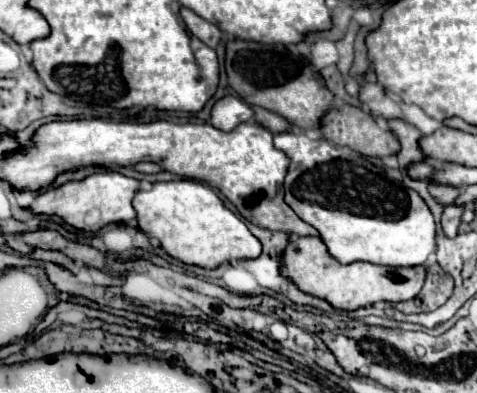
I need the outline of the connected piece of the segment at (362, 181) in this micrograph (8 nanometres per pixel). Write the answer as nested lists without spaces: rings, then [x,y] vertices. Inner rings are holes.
[[[290,132],[274,136],[274,146],[290,158],[288,174],[284,178],[284,200],[300,220],[318,230],[320,240],[326,244],[330,256],[340,264],[362,260],[384,266],[418,266],[426,264],[426,258],[436,250],[436,224],[424,200],[402,182],[390,182],[368,158],[348,148],[338,150],[326,140],[310,140],[304,134]]]

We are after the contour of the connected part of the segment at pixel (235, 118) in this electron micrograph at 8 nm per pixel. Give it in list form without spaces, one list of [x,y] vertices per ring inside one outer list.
[[[238,96],[220,98],[210,112],[210,124],[224,132],[234,130],[234,126],[222,126],[222,124],[242,124],[242,122],[248,122],[250,118],[252,118],[250,106]]]

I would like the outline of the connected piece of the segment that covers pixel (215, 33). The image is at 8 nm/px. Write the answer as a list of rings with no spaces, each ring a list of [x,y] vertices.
[[[180,6],[180,16],[182,16],[186,28],[188,28],[198,40],[202,40],[208,48],[216,48],[216,46],[218,46],[218,42],[220,42],[220,28],[218,28],[218,26],[206,22],[204,18],[200,18],[200,16],[194,14],[190,8],[184,8],[184,6]]]

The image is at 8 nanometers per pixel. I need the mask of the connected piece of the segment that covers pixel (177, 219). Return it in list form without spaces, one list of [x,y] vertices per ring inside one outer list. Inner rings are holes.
[[[154,182],[150,190],[136,192],[132,206],[136,210],[138,228],[148,238],[156,238],[172,258],[184,264],[216,268],[228,260],[258,258],[262,252],[262,244],[258,242],[258,238],[252,236],[246,224],[228,208],[224,208],[216,192],[202,182]]]

